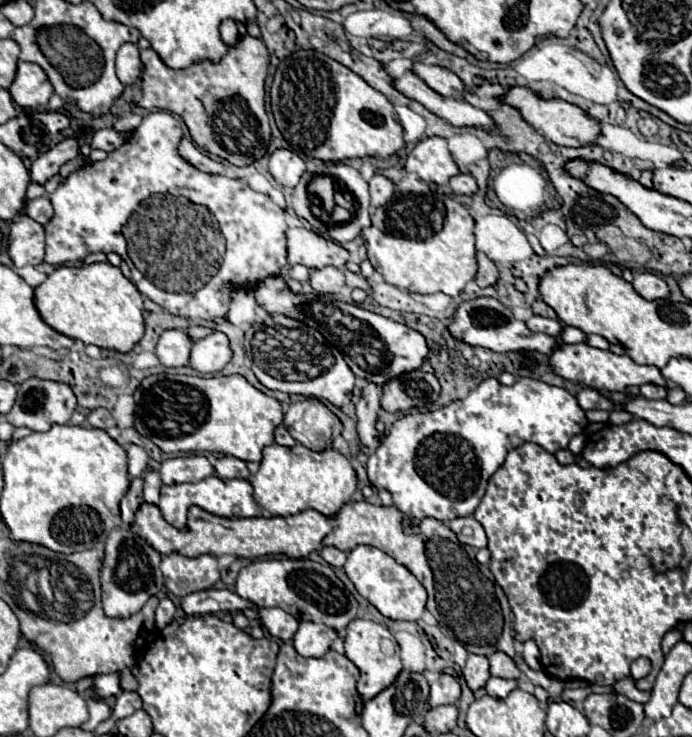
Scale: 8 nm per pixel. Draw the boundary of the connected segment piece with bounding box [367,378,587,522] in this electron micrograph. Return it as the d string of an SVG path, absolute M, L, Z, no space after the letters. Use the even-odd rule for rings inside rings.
M487 378L463 400L455 400L435 412L407 414L399 418L391 432L381 440L379 448L369 456L367 474L375 488L385 488L393 494L393 504L409 518L431 516L441 522L449 522L475 512L487 492L489 478L505 462L509 450L525 442L535 442L555 454L557 450L567 448L575 434L583 434L585 426L585 412L579 408L575 396L563 388L549 386L533 378L519 378L513 386L501 386L495 378Z

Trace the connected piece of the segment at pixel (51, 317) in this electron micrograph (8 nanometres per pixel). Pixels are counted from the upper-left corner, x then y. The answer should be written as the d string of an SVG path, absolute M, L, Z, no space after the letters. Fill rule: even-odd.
M109 262L79 268L57 268L35 288L35 304L41 318L57 332L117 352L131 352L145 334L143 298L137 286Z

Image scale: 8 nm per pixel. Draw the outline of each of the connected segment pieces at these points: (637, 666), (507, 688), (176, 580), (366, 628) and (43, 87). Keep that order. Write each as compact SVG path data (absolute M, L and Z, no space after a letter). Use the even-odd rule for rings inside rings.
M640 657L631 664L631 676L635 680L645 678L651 671L651 662L647 658Z
M489 678L485 690L493 698L505 698L511 690L517 688L517 680L503 680L503 678Z
M169 554L161 560L161 572L165 576L165 586L179 598L207 590L219 580L215 556L185 558L181 554Z
M357 618L357 620L351 622L351 626L347 626L345 656L361 672L359 682L357 682L357 692L361 694L361 698L365 702L369 702L371 698L375 698L385 688L389 688L397 680L397 676L401 674L401 670L403 670L403 662L401 662L401 656L399 656L399 646L395 644L395 638L387 630L387 626L381 626L381 624L375 624L371 620L363 620L363 618ZM385 642L393 642L391 650L385 648Z
M19 62L15 80L9 86L9 94L21 108L33 108L37 112L45 112L47 102L53 94L53 86L37 64Z

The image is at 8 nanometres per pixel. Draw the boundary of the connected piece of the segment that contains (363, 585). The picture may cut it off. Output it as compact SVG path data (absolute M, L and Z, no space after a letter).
M357 546L347 554L345 574L355 584L357 592L365 600L369 600L383 616L391 620L409 620L409 622L415 622L423 616L427 604L427 590L403 564L395 562L383 550L375 546Z

